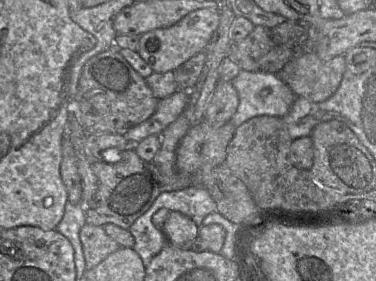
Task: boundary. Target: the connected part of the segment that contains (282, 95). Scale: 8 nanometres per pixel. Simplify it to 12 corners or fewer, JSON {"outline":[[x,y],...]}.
{"outline":[[241,69],[230,122],[288,114],[296,95],[276,73]]}

